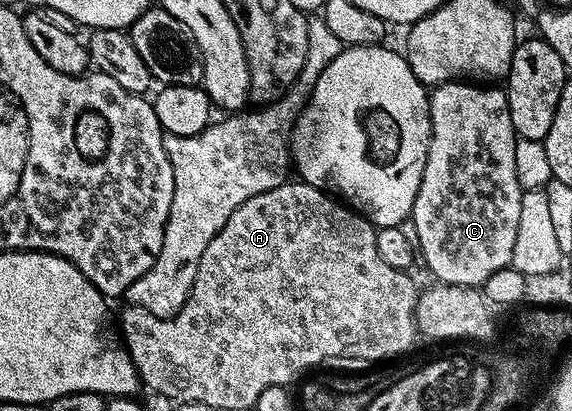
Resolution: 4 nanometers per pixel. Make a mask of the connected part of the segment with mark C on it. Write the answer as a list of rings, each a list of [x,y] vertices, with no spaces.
[[[447,81],[443,85],[436,85],[429,93],[429,115],[431,116],[431,142],[427,152],[425,171],[421,175],[421,187],[417,191],[417,199],[411,208],[410,224],[415,224],[413,237],[417,242],[417,253],[427,264],[436,282],[445,285],[466,285],[468,287],[483,287],[494,272],[508,268],[513,255],[513,243],[517,243],[517,223],[521,220],[521,199],[525,192],[517,183],[517,162],[513,155],[517,136],[510,115],[506,92],[502,88],[486,89],[483,83],[468,83],[462,81]]]

